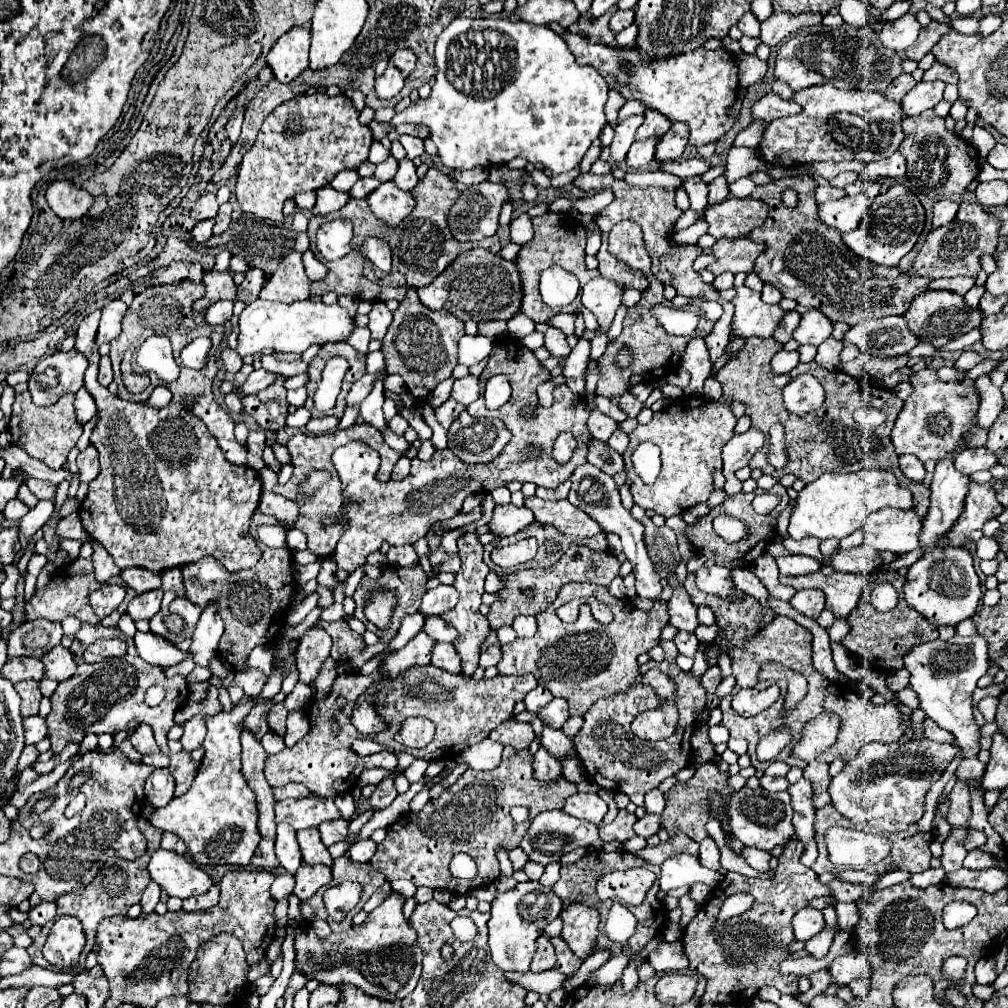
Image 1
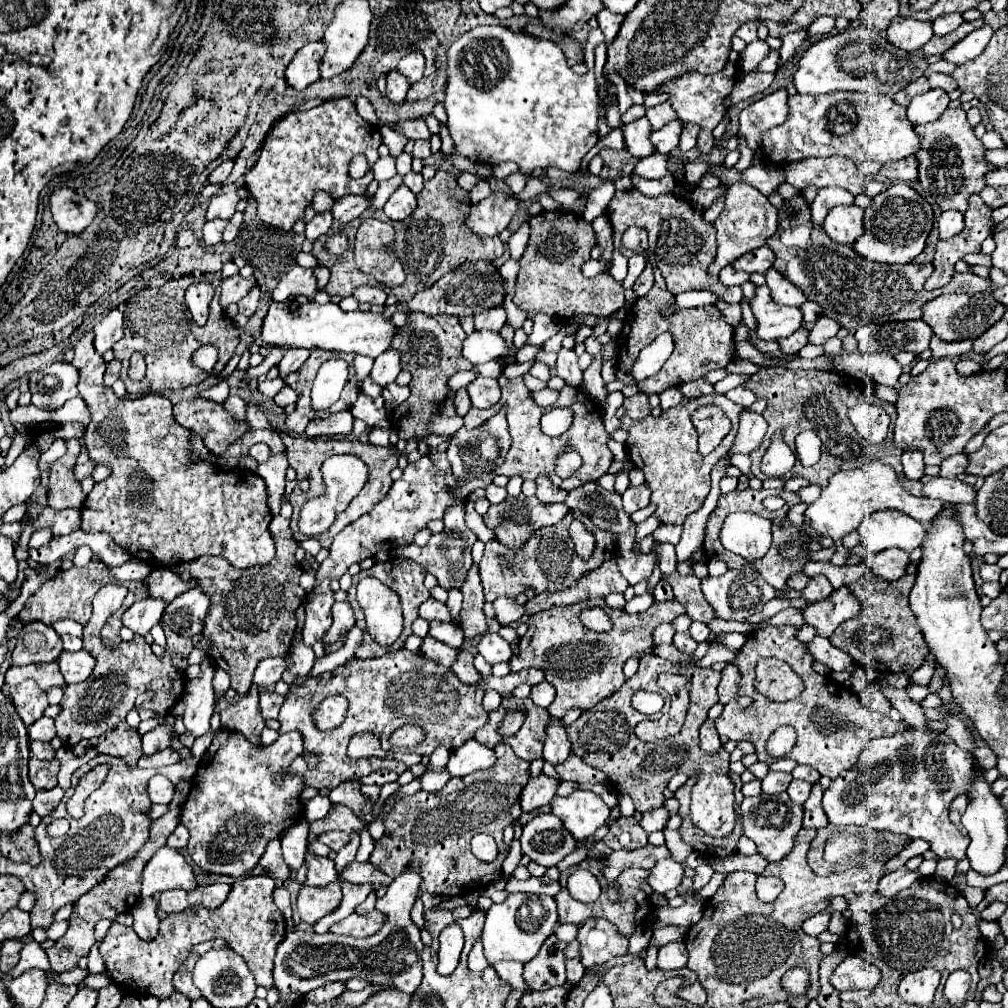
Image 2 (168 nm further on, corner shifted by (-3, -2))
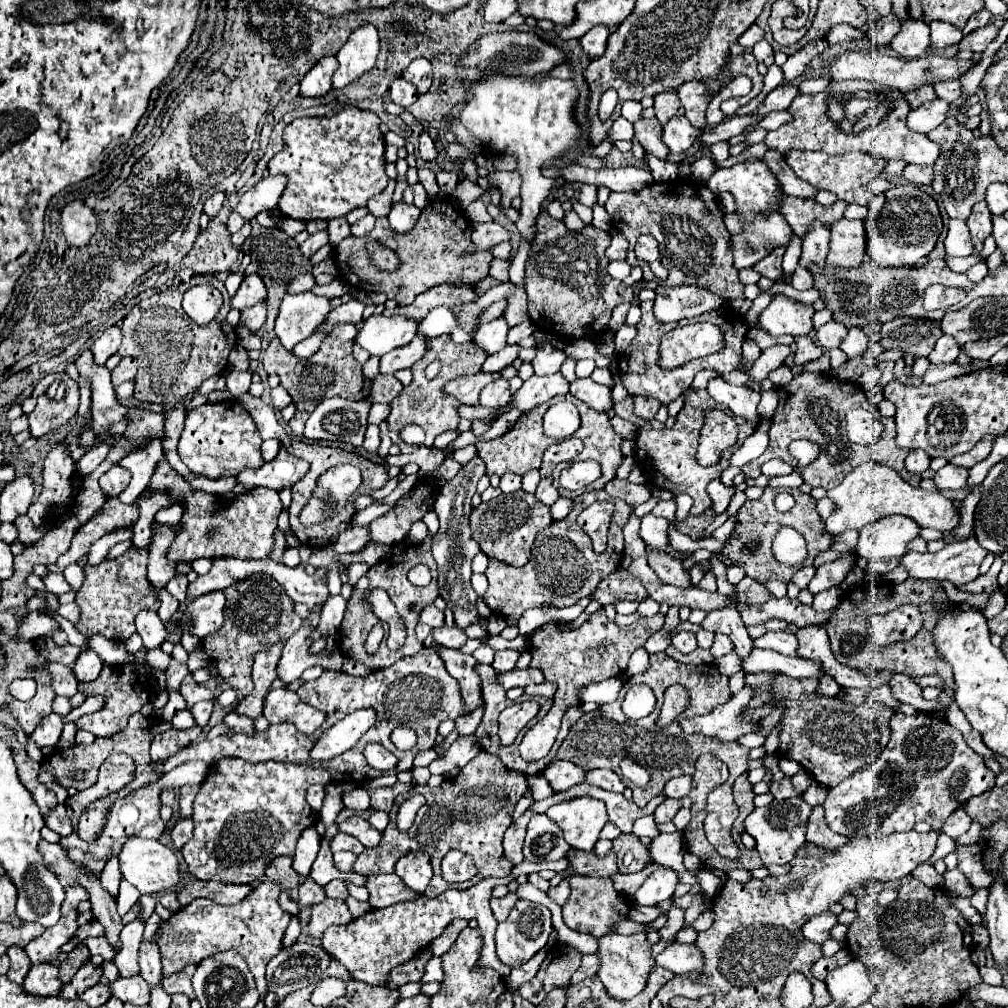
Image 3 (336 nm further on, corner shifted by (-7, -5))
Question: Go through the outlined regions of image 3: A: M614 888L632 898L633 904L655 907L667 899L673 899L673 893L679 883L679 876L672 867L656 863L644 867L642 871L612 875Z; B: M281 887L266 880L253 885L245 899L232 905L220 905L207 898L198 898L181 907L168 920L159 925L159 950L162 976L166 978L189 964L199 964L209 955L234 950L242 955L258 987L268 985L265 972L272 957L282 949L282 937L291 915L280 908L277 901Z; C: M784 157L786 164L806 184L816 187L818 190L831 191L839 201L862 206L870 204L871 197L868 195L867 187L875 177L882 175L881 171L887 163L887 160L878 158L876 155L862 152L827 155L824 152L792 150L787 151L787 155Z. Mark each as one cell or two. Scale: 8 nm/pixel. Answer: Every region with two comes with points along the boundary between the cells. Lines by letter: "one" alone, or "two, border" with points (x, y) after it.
A: two, border (660, 866), (642, 882), (633, 893), (632, 898)
B: one
C: one

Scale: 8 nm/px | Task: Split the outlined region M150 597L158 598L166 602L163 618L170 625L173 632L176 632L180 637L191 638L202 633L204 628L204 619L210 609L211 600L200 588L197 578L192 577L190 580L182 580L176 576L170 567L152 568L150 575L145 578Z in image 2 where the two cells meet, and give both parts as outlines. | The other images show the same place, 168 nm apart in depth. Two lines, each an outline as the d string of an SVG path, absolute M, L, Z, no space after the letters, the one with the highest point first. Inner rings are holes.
M170 567L152 568L150 575L145 578L145 584L149 589L150 597L162 599L166 605L171 604L183 592L199 587L197 578L182 580L181 577L170 571Z
M199 587L191 588L166 605L163 618L173 632L192 639L203 632L210 605L210 597Z

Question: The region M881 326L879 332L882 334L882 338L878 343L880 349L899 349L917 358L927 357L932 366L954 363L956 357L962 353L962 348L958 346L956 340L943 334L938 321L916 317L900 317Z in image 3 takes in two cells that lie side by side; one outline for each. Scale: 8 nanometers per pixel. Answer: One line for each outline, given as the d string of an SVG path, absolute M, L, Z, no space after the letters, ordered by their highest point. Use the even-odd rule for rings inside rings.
M900 317L881 325L880 349L899 349L914 357L927 357L942 337L940 323L930 319Z
M942 334L942 337L938 338L936 341L934 349L930 355L928 355L928 361L932 366L950 364L956 361L962 353L961 346L958 346L956 340L953 337Z

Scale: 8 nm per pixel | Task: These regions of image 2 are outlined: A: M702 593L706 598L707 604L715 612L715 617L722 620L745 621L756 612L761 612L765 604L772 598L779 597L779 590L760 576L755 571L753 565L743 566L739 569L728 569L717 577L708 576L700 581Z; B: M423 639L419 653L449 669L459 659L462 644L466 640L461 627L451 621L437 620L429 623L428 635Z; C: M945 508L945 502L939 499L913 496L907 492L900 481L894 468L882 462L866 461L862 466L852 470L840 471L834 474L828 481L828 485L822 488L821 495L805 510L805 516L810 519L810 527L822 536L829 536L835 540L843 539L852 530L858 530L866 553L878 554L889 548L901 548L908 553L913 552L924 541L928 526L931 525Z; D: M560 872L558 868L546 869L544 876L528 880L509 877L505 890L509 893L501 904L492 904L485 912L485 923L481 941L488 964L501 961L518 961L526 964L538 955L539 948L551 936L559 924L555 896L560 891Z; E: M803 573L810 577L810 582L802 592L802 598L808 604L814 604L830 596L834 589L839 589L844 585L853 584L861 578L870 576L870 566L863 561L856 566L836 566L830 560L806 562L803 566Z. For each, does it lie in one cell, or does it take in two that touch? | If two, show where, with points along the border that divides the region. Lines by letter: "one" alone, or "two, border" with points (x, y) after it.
A: one
B: two, border (428, 635), (447, 645), (460, 649)
C: two, border (927, 526), (903, 511), (887, 508), (871, 513), (858, 528)
D: two, border (509, 893), (522, 891), (524, 893), (543, 893), (554, 897)
E: two, border (810, 578), (821, 573), (835, 588)

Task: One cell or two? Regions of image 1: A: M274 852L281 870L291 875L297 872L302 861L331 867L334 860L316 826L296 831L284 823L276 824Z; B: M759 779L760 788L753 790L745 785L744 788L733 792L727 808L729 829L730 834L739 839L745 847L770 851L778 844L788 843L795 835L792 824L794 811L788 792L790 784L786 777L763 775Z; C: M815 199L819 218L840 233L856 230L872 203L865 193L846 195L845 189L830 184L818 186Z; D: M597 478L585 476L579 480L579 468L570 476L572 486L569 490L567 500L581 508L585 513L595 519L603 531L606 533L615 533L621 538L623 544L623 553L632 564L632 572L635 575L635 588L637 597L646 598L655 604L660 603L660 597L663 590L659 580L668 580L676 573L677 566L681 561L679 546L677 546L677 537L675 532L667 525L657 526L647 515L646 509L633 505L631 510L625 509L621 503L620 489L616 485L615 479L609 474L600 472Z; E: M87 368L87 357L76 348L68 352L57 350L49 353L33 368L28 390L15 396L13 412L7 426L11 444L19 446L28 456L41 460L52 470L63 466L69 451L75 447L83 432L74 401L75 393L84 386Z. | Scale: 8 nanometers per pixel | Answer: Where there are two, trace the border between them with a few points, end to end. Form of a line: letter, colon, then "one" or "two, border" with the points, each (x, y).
A: two, border (296, 831), (295, 837), (302, 860)
B: two, border (760, 788), (769, 791), (787, 791)
C: two, border (845, 195), (831, 199), (817, 204)
D: two, border (630, 511), (644, 527), (643, 540), (648, 557), (654, 571), (660, 578)
E: two, border (28, 389), (32, 401), (41, 406), (53, 403), (64, 393), (74, 393)

